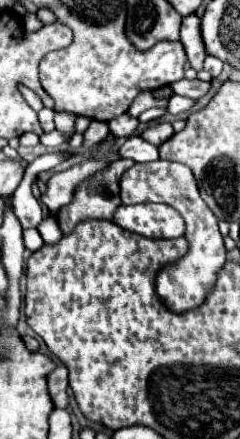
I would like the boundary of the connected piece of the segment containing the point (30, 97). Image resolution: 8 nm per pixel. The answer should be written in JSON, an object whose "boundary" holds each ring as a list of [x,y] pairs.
{"boundary":[[[21,84],[18,85],[18,89],[20,90],[21,94],[24,96],[25,100],[30,105],[30,107],[34,109],[36,112],[39,112],[44,108],[41,99],[32,90],[26,88]]]}

